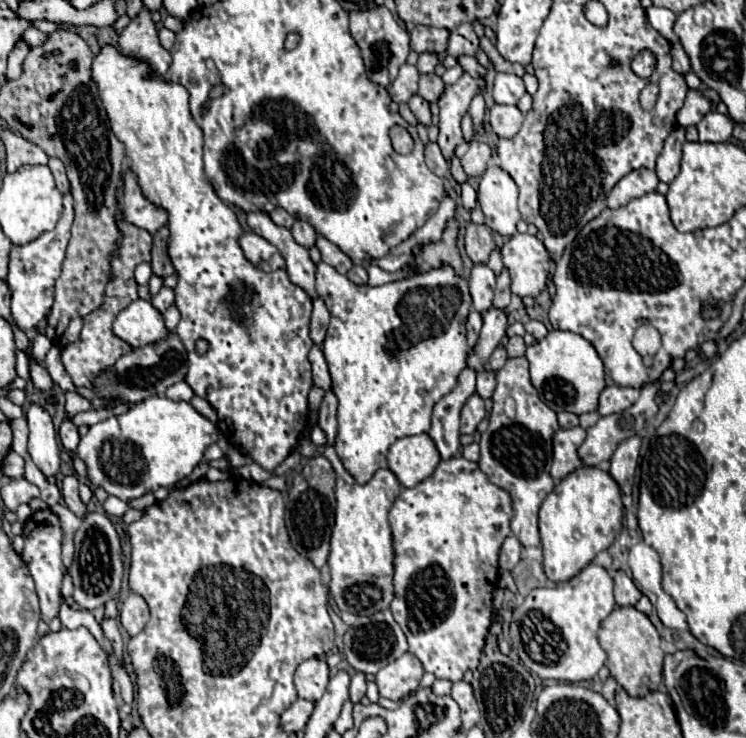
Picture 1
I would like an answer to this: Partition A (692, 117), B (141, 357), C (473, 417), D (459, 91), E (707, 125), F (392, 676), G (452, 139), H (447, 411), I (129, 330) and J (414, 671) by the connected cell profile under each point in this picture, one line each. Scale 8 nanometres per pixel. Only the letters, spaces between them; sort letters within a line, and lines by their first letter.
A
B
C
D G
E
F J
H
I

